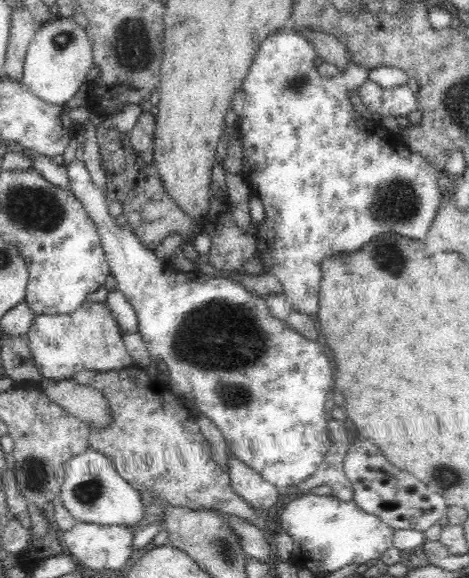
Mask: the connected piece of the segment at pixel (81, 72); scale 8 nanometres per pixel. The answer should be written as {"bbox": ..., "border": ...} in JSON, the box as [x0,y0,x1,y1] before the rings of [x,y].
{"bbox":[22,16,93,106],"border":[[[59,16],[38,26],[25,56],[22,83],[40,100],[64,106],[82,84],[88,83],[87,74],[93,63],[90,41],[86,29],[73,19]]]}

